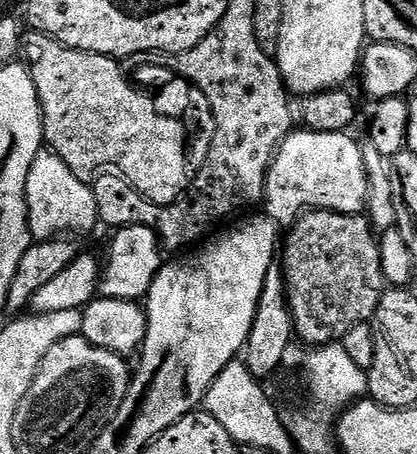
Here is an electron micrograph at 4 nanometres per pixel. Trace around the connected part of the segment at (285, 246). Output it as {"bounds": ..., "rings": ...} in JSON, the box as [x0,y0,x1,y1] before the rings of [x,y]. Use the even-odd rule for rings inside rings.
{"bounds":[281,209,385,348],"rings":[[[314,209],[302,214],[296,219],[294,225],[286,232],[285,238],[281,243],[281,266],[287,291],[287,307],[291,312],[292,325],[294,327],[294,338],[299,339],[300,344],[308,348],[323,347],[326,343],[337,343],[343,340],[345,333],[353,329],[353,325],[370,323],[375,315],[377,305],[381,301],[385,284],[383,282],[383,270],[381,269],[381,253],[379,252],[379,241],[376,228],[366,214],[342,215],[336,211],[316,211]]]}

